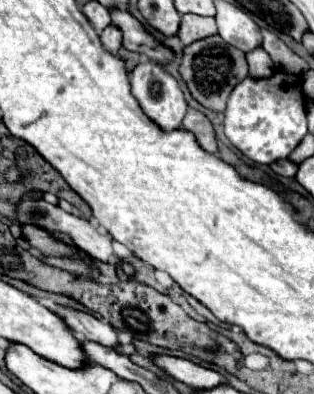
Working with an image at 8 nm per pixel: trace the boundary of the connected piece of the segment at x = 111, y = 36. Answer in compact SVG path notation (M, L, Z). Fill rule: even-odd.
M108 25L100 39L104 41L104 47L110 51L110 53L118 53L118 47L122 45L122 37L120 37L120 29L116 29L116 25Z

